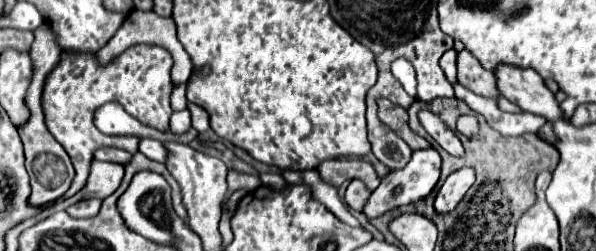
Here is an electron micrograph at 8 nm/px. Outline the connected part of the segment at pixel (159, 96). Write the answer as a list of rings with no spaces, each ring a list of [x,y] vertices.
[[[130,47],[108,67],[98,67],[94,55],[62,53],[60,65],[46,79],[42,107],[49,132],[64,147],[76,169],[76,177],[63,199],[72,197],[84,187],[90,173],[90,161],[98,147],[116,147],[128,153],[138,149],[136,137],[110,137],[94,127],[94,111],[104,103],[120,103],[140,123],[161,132],[169,131],[173,113],[170,97],[174,89],[170,69],[172,57],[162,47]]]

